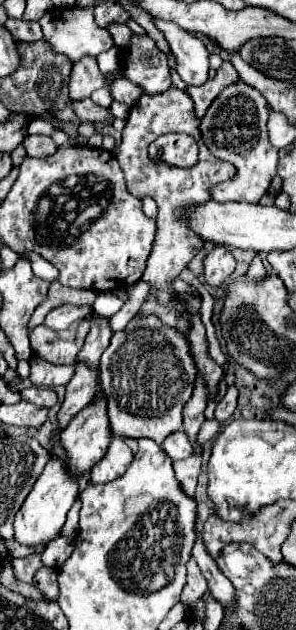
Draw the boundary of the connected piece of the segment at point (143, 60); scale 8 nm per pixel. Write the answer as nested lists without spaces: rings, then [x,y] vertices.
[[[133,33],[123,51],[123,61],[123,77],[139,85],[143,93],[157,95],[171,87],[167,57],[149,35]]]

